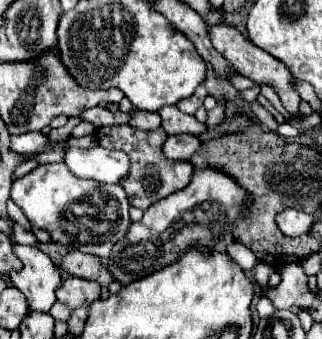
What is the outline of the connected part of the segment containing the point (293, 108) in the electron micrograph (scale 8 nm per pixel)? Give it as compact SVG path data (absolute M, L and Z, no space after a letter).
M223 21L223 23L217 23L217 25L209 25L207 31L209 31L209 39L211 39L213 47L215 47L223 57L227 57L227 59L233 63L233 67L235 67L241 75L245 75L245 77L249 77L249 79L253 79L253 81L259 81L259 83L273 85L273 89L277 91L277 95L279 95L279 99L283 101L285 109L287 109L291 115L299 113L299 101L301 101L301 97L299 97L299 93L297 93L297 91L293 89L293 85L291 85L293 75L289 73L289 69L287 69L281 61L277 61L275 57L271 57L269 53L265 53L263 49L257 49L257 45L253 45L245 35L241 35L235 27L227 25L225 21Z

